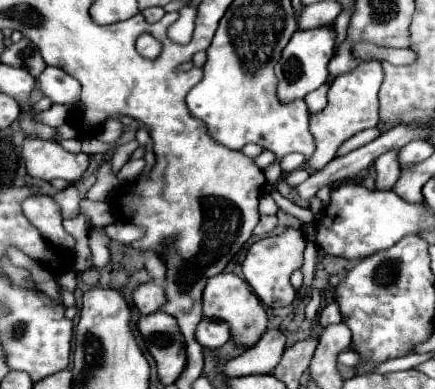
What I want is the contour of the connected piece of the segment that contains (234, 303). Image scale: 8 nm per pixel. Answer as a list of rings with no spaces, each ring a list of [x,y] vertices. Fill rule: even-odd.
[[[220,273],[208,279],[204,289],[204,315],[208,319],[228,321],[232,329],[232,339],[244,343],[246,347],[252,347],[254,343],[258,343],[268,323],[268,317],[260,299],[254,295],[254,291],[250,291],[250,285],[234,273]]]

